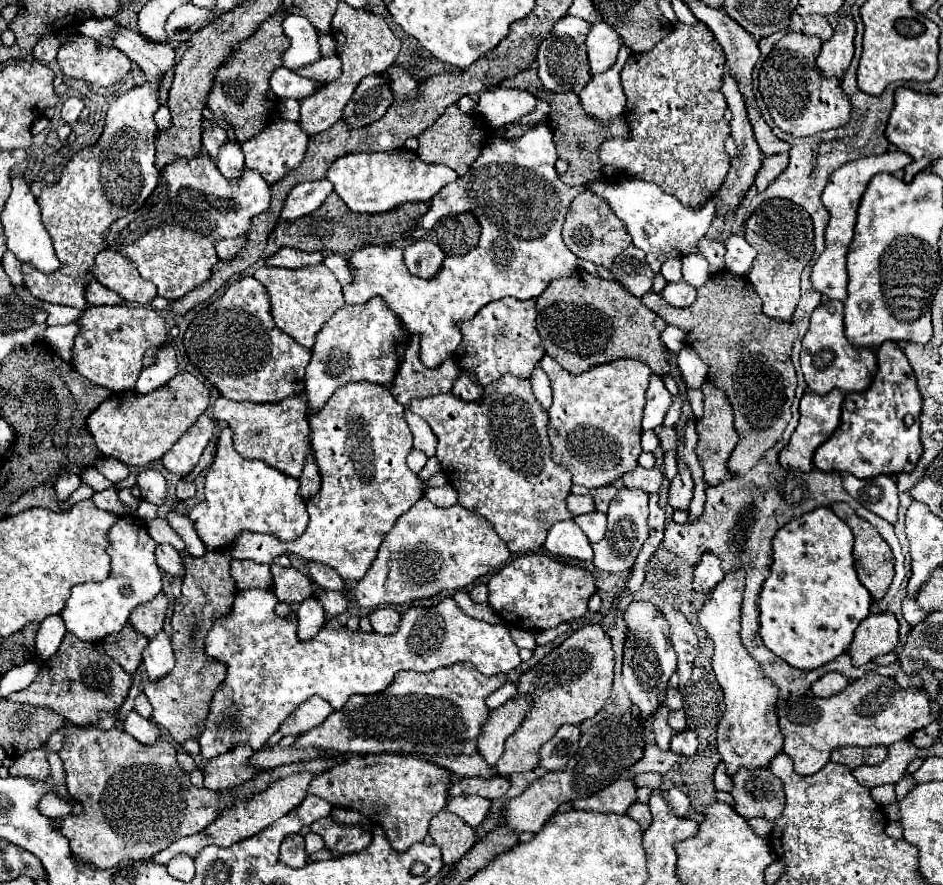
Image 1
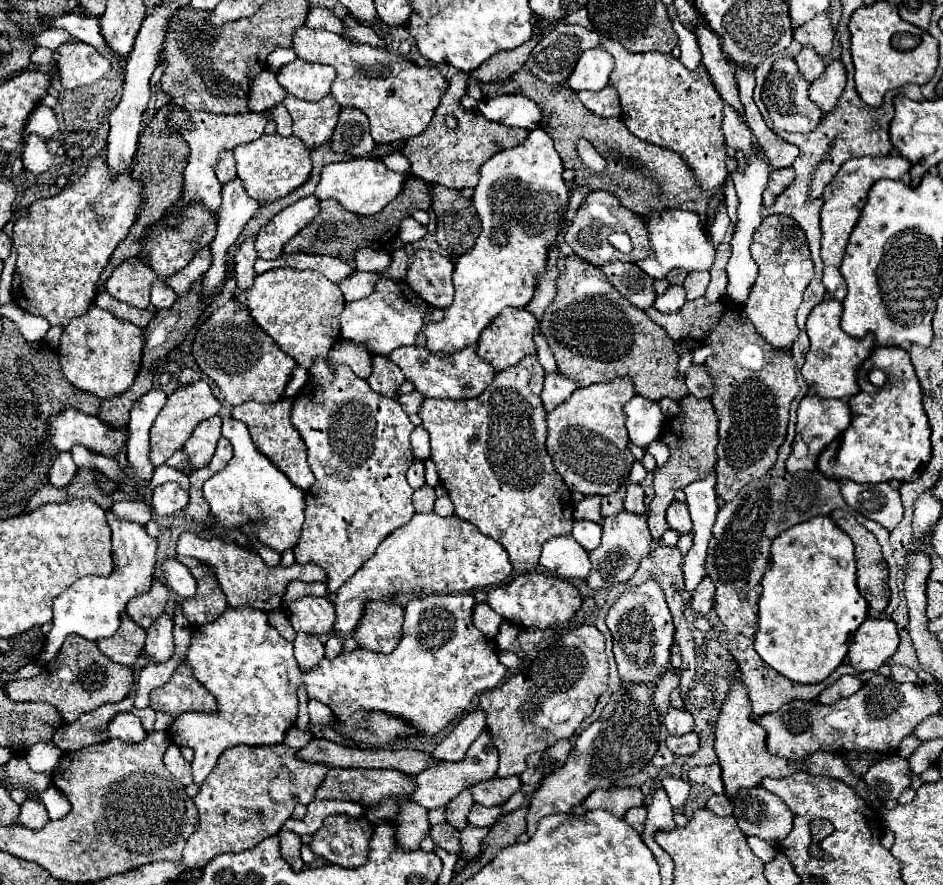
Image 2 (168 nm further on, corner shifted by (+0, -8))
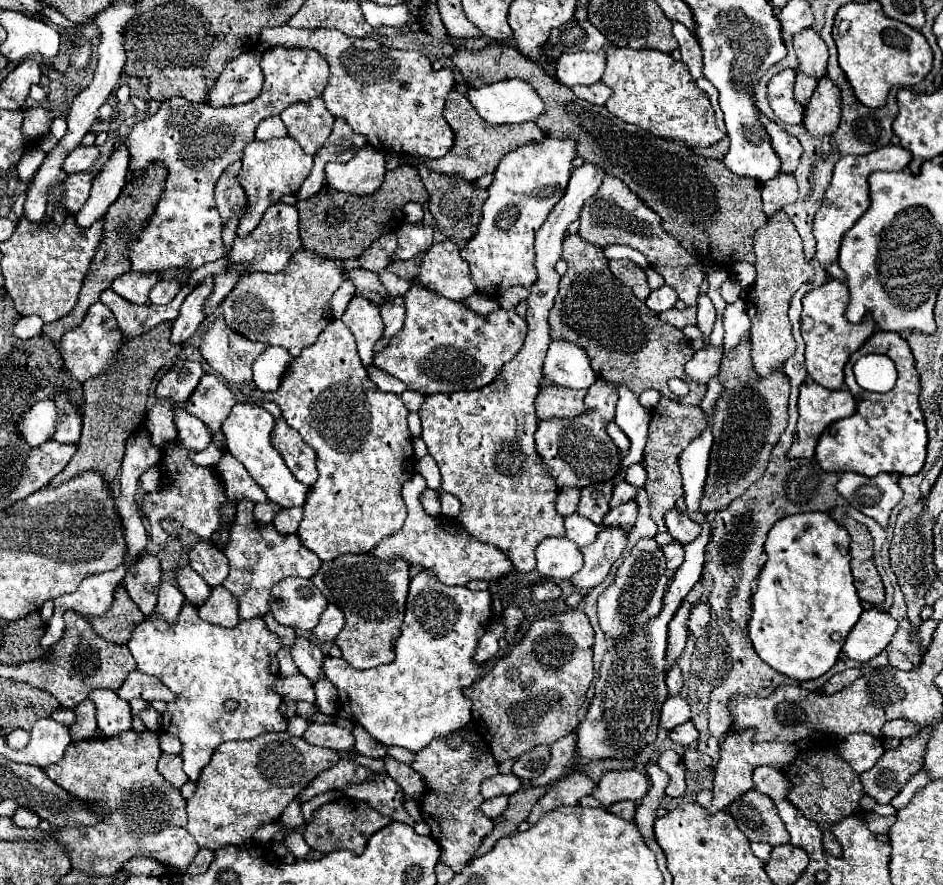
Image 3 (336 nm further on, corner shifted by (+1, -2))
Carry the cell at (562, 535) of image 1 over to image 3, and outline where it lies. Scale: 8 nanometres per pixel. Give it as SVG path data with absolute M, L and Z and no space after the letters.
M551 537L539 543L535 549L535 559L535 569L539 575L551 581L565 581L583 567L579 547L567 537Z

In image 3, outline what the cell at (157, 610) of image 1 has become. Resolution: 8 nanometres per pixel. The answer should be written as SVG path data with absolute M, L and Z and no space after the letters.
M143 553L139 559L129 563L129 571L123 579L123 587L143 611L143 615L151 615L157 603L157 591L161 581L161 565L155 555Z

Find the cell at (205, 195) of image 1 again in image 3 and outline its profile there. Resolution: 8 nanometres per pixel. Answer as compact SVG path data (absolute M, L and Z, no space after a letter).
M162 279L149 291L149 301L155 305L167 305L180 289L176 281Z

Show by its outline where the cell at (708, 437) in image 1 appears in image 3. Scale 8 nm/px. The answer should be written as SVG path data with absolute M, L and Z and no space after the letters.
M661 397L657 407L651 409L651 421L649 421L649 441L645 447L643 455L643 467L647 471L647 483L645 491L651 501L651 515L653 521L659 525L659 531L655 535L655 541L665 547L673 537L669 535L665 527L665 513L675 507L675 503L683 497L683 485L681 485L681 475L679 475L679 465L677 459L681 451L705 429L705 415L701 407L685 407L675 399Z

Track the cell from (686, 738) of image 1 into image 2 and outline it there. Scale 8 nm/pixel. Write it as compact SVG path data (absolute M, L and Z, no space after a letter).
M694 731L686 733L686 735L680 735L680 737L668 737L666 745L674 755L694 755L700 747L698 745L698 735Z

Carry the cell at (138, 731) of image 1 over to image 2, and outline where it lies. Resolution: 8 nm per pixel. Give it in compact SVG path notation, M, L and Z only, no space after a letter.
M120 713L110 721L108 735L118 737L126 743L138 743L138 741L144 741L148 733L142 729L138 717L134 717L132 713Z

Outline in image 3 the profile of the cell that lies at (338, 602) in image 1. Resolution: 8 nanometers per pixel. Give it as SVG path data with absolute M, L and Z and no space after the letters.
M287 577L273 585L269 607L277 623L311 631L327 607L325 597L311 579Z

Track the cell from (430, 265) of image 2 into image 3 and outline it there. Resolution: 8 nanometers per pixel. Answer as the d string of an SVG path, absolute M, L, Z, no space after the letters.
M475 293L469 299L465 299L463 303L467 307L471 307L473 311L477 311L477 313L489 313L489 311L493 311L493 309L499 307L499 301L495 297L485 295L485 293Z

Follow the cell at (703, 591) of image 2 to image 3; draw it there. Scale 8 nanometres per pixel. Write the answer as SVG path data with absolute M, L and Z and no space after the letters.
M695 603L691 619L689 619L689 631L693 635L705 635L709 625L709 605L705 603Z

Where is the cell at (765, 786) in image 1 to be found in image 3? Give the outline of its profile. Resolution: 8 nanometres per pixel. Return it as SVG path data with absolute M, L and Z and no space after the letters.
M751 789L731 803L729 813L749 841L769 843L771 847L789 843L789 833L767 795Z

